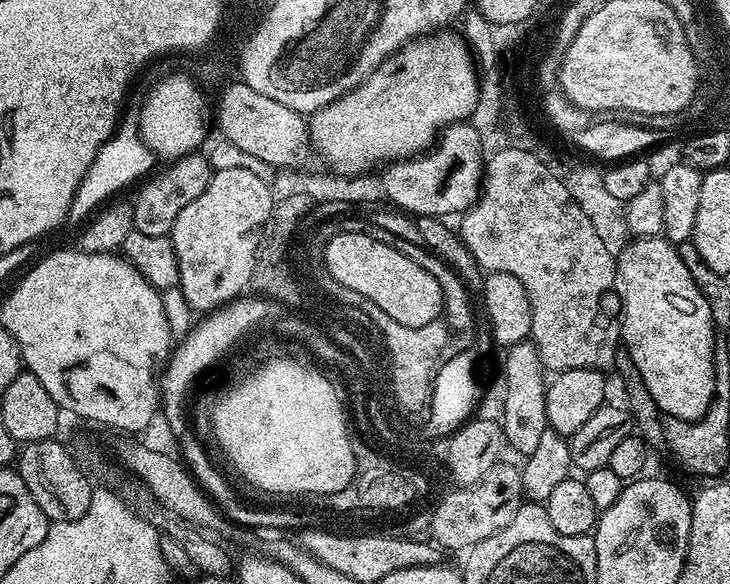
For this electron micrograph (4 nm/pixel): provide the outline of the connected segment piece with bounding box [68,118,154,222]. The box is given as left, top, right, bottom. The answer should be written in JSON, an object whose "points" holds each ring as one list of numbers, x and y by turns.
{"points":[[121,119,111,138,98,150,94,162,90,162,90,170,86,170,72,199,68,220,72,222,74,220,87,221,101,205,115,197,112,196,115,192,122,191,127,184,135,185,141,178,147,177,153,171,152,162,154,162,154,155,140,137,139,123,135,119]]}

